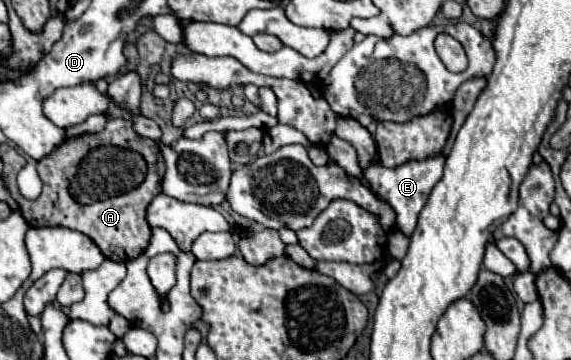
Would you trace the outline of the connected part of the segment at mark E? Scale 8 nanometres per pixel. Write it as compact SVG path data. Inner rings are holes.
M437 155L437 157L425 159L425 161L409 161L409 163L401 165L401 167L395 167L395 169L387 169L387 167L383 167L379 163L373 163L373 165L369 165L363 171L363 177L369 181L371 189L395 209L395 213L397 213L397 227L407 237L411 237L411 233L415 231L417 217L419 217L421 209L427 203L431 189L439 183L439 179L443 175L443 167L445 167L443 159L445 159L443 155Z

